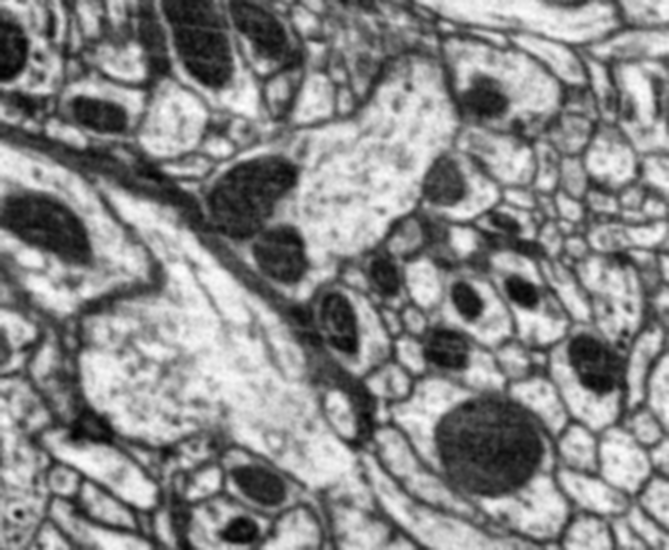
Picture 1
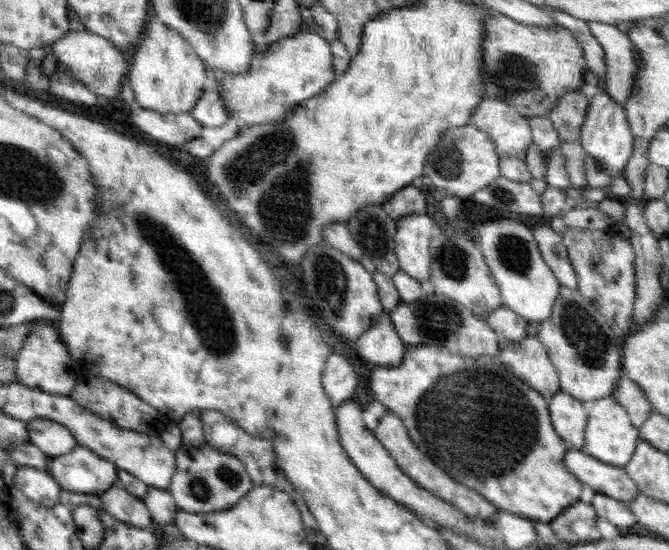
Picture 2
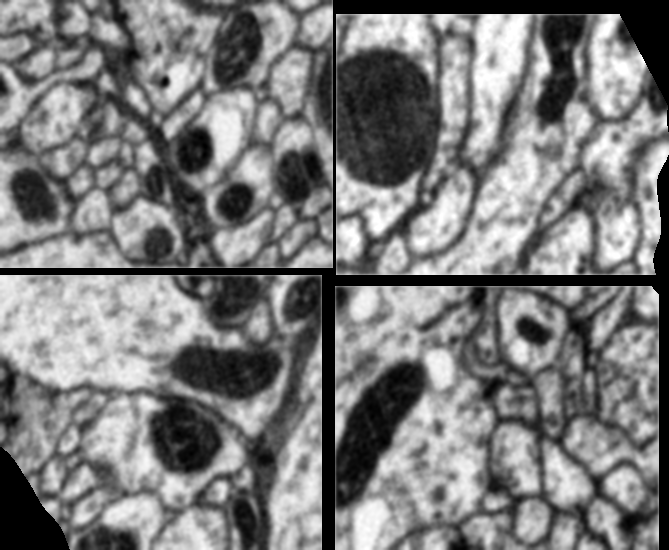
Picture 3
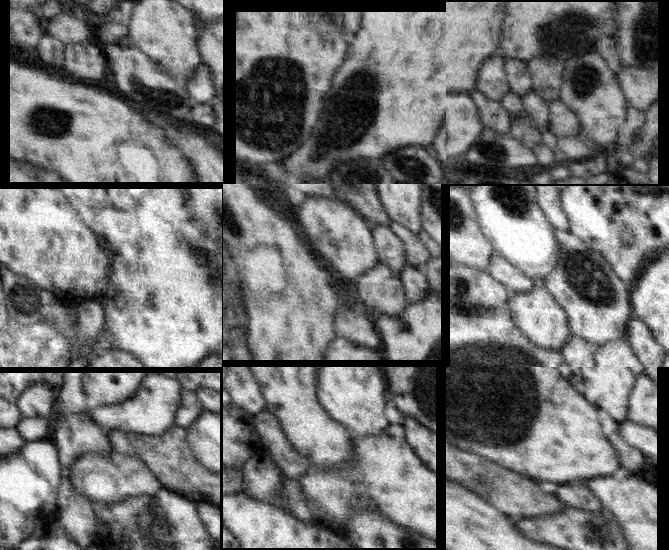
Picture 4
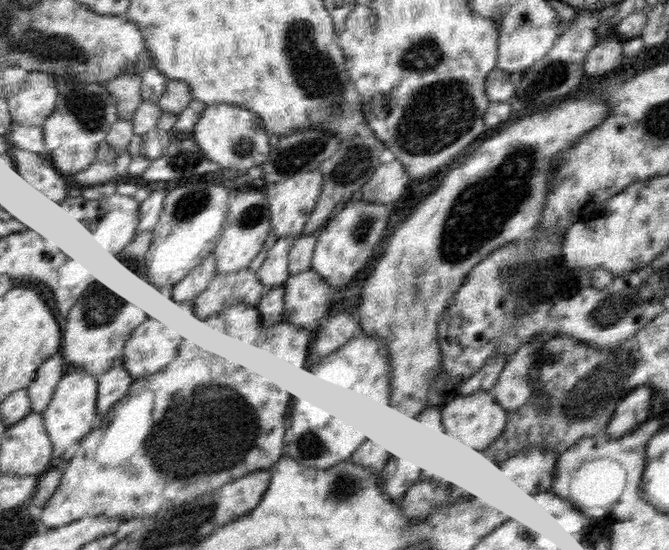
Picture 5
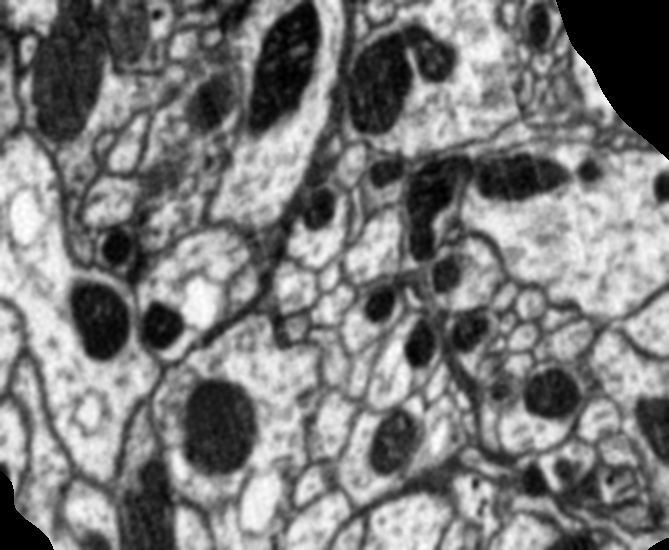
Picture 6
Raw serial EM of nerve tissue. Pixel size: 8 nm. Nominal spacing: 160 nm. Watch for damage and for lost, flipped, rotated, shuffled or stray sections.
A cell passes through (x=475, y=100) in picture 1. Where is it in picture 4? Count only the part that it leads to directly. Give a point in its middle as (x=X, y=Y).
(x=561, y=19)

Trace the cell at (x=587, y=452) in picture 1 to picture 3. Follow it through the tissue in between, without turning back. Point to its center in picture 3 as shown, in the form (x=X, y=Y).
(x=316, y=26)

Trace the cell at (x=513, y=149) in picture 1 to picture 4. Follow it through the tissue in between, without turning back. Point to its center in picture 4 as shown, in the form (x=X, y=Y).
(x=492, y=82)

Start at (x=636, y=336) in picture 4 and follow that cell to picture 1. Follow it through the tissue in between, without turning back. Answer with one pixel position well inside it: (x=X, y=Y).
(x=647, y=430)

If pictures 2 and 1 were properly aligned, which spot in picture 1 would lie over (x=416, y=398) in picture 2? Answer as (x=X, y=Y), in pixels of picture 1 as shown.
(x=421, y=423)

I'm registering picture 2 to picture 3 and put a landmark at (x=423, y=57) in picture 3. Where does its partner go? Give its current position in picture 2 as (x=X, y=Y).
(x=504, y=490)

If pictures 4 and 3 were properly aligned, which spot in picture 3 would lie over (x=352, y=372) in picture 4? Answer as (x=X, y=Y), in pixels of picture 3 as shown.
(x=417, y=242)

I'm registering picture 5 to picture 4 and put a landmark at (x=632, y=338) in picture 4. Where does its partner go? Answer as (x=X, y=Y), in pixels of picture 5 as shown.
(x=55, y=379)

